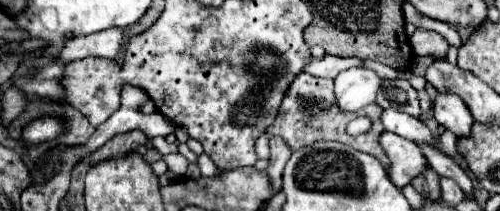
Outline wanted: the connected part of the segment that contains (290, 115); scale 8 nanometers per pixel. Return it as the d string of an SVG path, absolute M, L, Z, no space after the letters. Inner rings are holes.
M299 73L295 77L295 81L291 83L291 87L287 89L283 105L279 109L279 115L277 115L275 123L267 129L267 135L269 137L277 135L277 137L285 139L285 143L289 145L291 151L297 151L299 147L309 147L311 143L317 143L317 141L337 141L337 143L349 145L357 151L377 157L383 163L383 167L387 167L387 155L383 155L383 147L379 147L379 135L385 131L383 123L381 123L381 113L383 113L383 109L377 103L371 103L355 113L341 111L339 105L335 103L333 79L321 79L321 77L313 77L309 73ZM359 115L369 115L373 121L373 127L369 133L351 137L351 135L347 135L345 127L353 117L359 117Z

